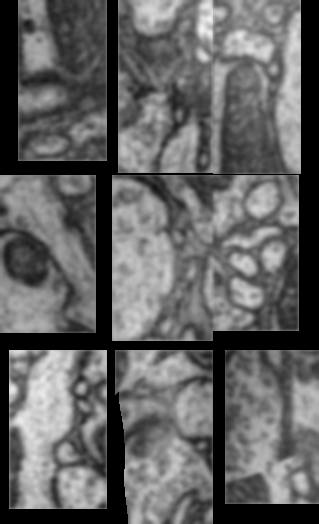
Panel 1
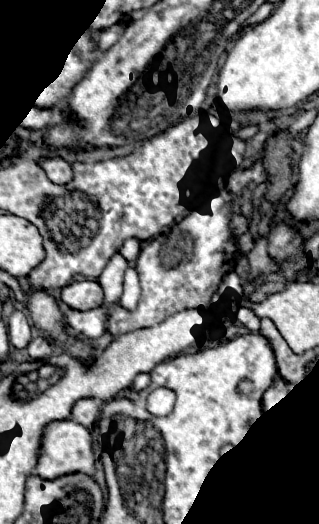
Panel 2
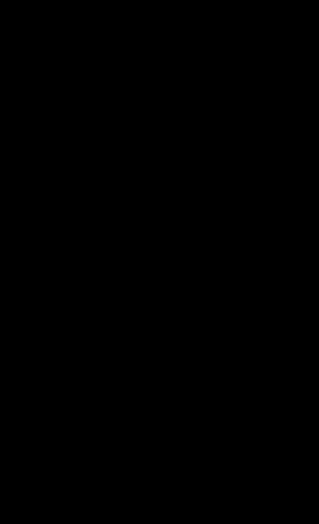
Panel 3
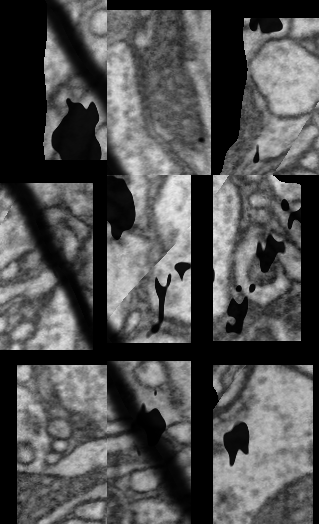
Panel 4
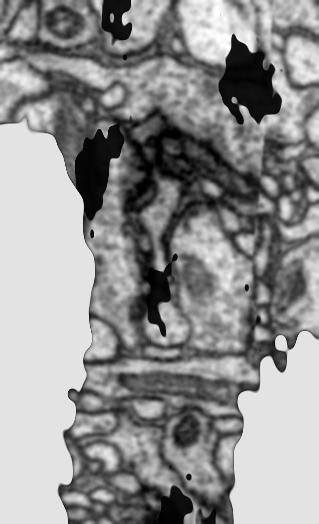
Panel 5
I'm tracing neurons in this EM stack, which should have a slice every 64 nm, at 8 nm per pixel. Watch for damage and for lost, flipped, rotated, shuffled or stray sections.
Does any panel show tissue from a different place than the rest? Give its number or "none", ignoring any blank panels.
none

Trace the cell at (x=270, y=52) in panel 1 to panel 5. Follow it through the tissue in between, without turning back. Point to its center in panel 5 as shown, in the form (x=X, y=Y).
(x=25, y=26)

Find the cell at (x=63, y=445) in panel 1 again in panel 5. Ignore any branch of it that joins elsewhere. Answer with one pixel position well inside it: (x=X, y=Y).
(x=225, y=426)

